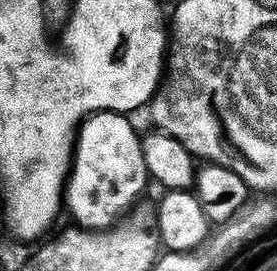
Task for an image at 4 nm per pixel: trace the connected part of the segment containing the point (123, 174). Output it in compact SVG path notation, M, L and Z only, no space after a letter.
M97 111L77 129L63 203L78 227L104 229L114 226L147 184L143 139L137 136L129 119L132 118L128 114L119 111Z

